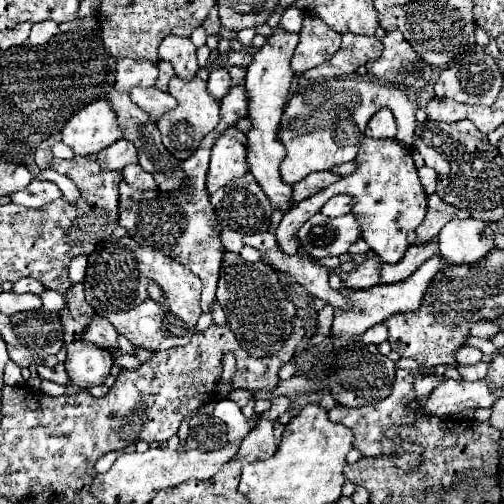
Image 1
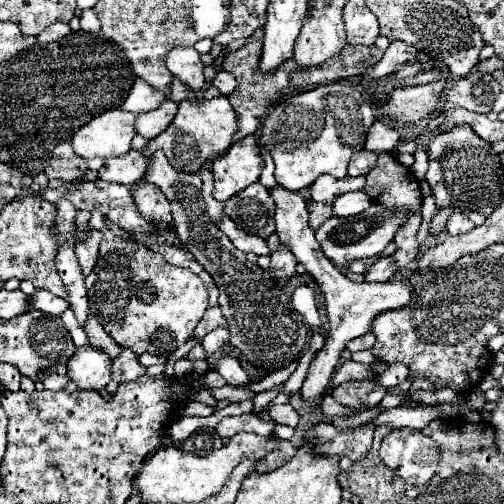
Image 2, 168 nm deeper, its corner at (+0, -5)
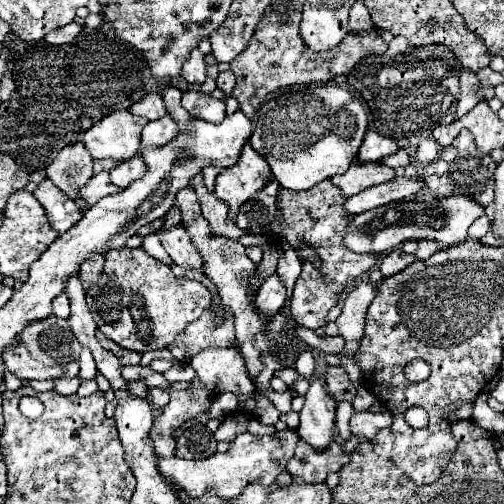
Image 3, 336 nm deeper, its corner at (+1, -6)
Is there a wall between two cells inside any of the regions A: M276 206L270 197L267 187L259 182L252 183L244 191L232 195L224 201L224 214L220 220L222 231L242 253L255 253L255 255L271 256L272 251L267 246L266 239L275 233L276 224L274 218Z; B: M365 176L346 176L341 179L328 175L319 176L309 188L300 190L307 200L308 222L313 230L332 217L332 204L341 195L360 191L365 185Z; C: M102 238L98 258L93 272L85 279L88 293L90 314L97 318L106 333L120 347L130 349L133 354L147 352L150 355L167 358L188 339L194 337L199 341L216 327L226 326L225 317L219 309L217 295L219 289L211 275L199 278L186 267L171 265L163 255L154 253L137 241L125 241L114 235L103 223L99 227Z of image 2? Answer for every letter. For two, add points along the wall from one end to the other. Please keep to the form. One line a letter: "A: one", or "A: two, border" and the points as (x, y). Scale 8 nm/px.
A: two, border (224, 214), (226, 213), (239, 229), (249, 234), (260, 236), (265, 240)
B: two, border (308, 188), (307, 194), (311, 200), (331, 204)
C: two, border (201, 278), (200, 281), (205, 287), (207, 294), (207, 306), (194, 327), (193, 336)

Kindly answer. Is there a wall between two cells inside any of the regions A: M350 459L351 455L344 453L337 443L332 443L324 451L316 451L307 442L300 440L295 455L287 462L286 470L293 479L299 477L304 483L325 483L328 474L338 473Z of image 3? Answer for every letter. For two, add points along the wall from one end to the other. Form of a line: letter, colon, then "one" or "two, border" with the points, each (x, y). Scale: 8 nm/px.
A: one

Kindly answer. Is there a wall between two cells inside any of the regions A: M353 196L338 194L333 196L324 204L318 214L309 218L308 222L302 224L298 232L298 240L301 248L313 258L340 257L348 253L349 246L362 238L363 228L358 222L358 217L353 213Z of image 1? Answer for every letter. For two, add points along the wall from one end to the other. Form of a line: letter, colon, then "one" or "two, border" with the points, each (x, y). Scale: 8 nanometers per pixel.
A: two, border (319, 211), (331, 217), (343, 215), (351, 211)

